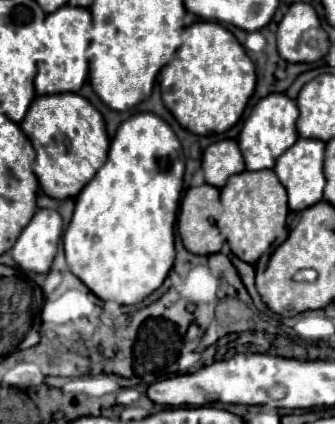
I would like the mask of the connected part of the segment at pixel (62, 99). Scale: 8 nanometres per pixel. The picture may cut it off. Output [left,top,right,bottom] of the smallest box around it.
[19,93,109,199]

